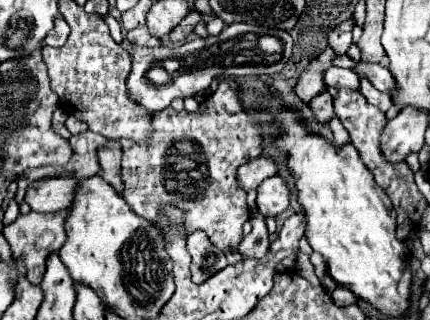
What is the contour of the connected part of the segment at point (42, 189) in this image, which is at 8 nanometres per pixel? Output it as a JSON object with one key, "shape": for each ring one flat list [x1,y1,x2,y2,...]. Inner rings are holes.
{"shape":[[46,177,28,187,24,201,36,213,56,213,72,205,76,187,78,179,74,177]]}

